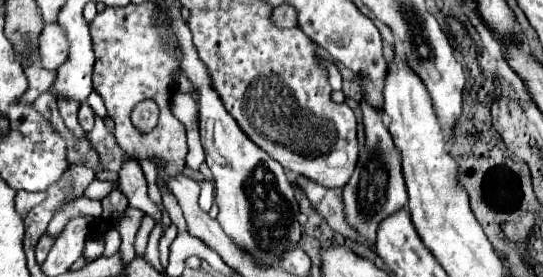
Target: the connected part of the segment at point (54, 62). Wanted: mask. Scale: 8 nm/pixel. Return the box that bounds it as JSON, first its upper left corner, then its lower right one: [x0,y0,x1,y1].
[39,25,69,69]

